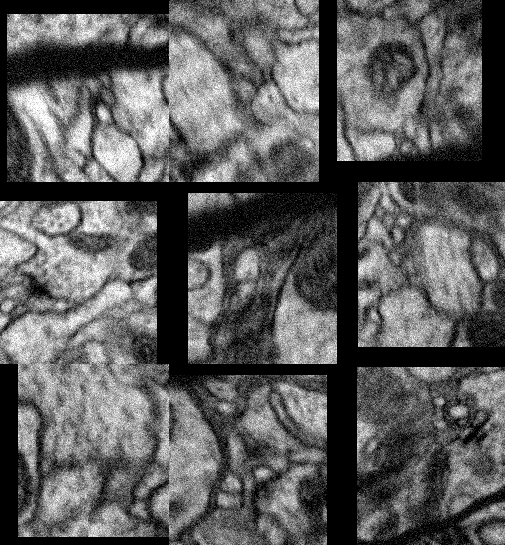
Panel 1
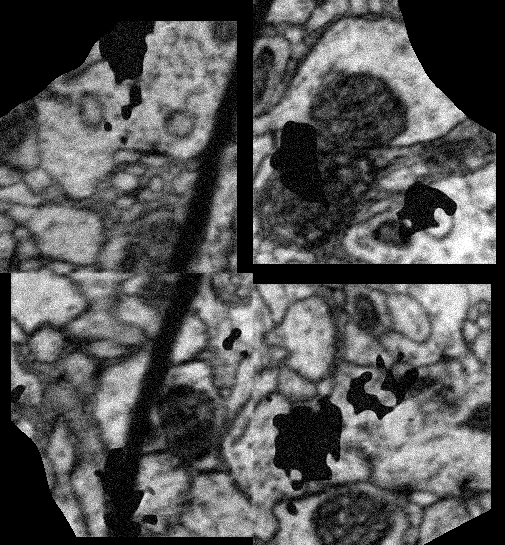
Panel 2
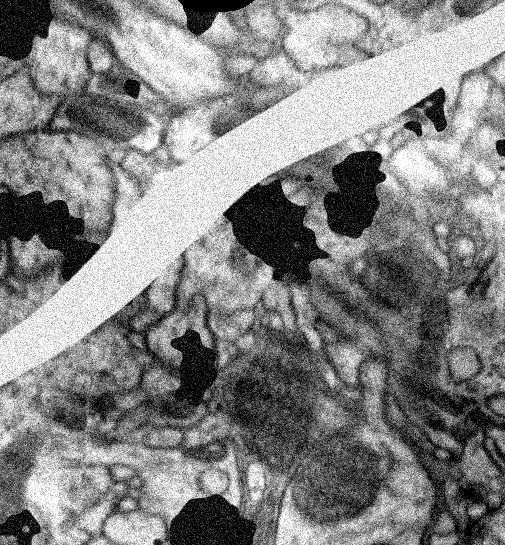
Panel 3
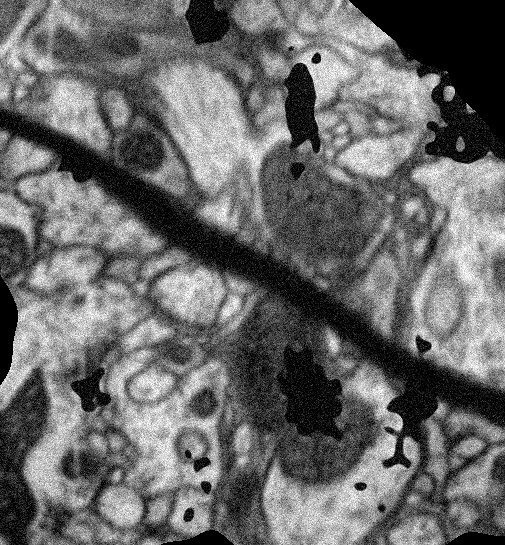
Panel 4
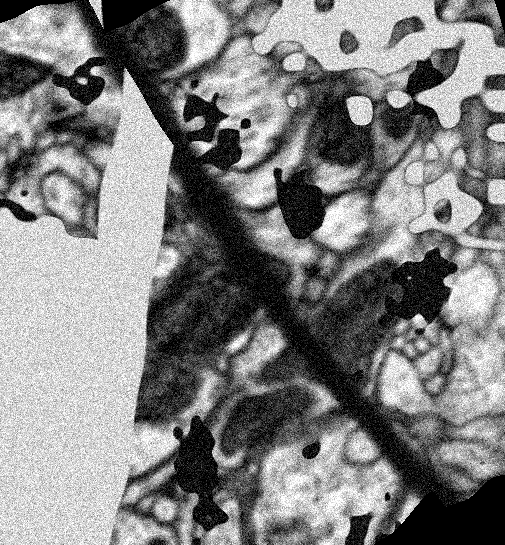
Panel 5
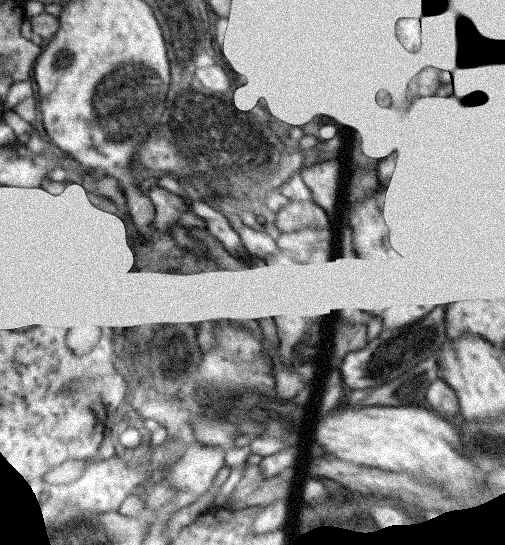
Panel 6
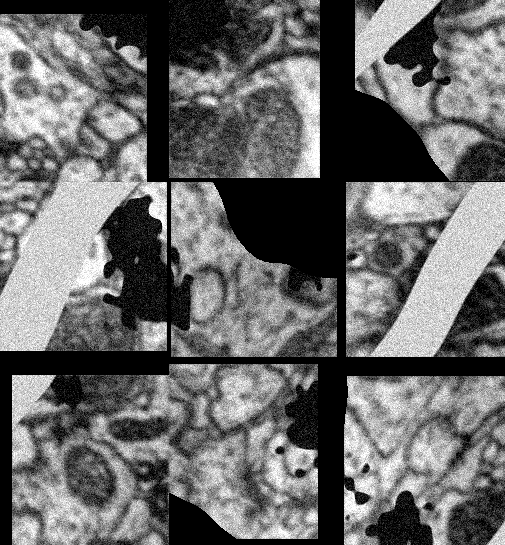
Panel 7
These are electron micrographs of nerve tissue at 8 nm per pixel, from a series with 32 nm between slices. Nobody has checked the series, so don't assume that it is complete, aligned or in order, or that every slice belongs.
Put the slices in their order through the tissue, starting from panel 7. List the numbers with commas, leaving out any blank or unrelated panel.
7, 5, 4, 2, 1, 3, 6

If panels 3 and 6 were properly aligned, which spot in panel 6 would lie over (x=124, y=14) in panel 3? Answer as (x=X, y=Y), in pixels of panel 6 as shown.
(x=446, y=457)

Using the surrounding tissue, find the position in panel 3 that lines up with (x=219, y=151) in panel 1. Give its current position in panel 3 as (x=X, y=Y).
(x=202, y=107)

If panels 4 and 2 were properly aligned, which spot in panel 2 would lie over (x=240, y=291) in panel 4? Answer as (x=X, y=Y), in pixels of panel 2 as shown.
(x=283, y=290)

